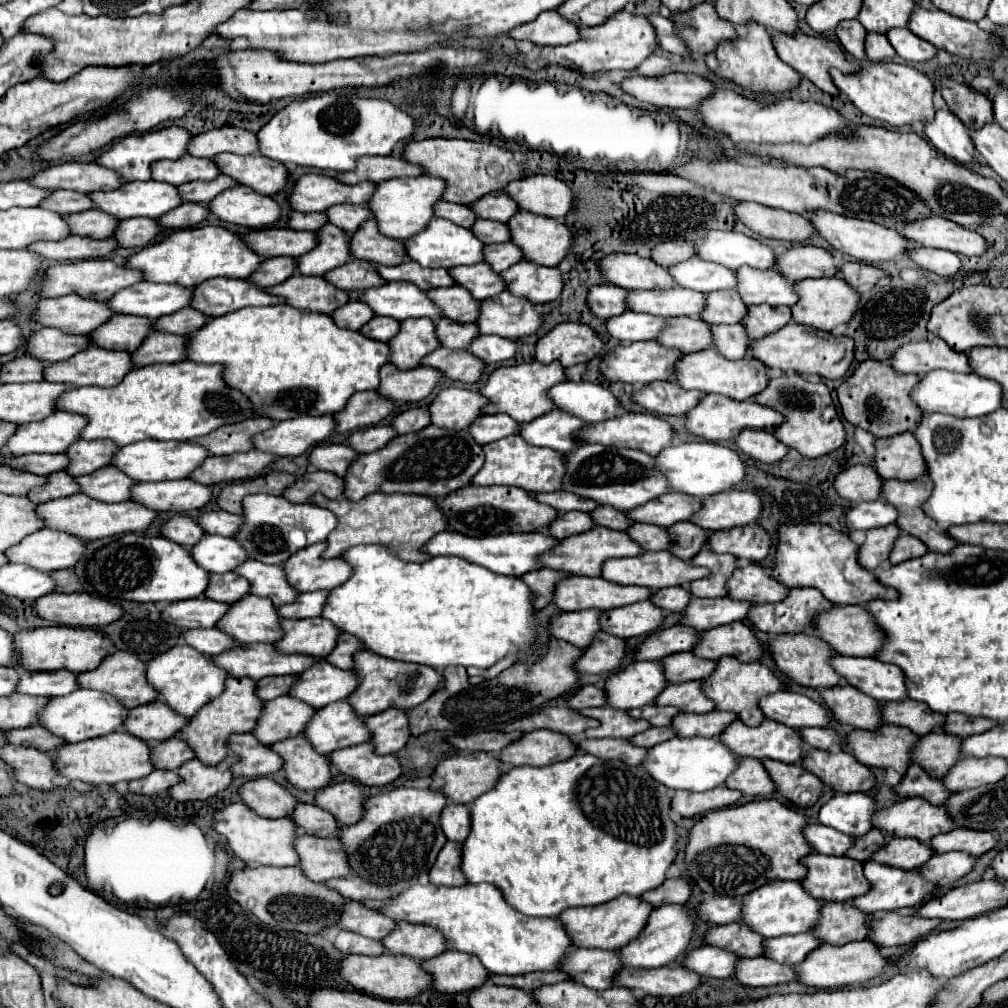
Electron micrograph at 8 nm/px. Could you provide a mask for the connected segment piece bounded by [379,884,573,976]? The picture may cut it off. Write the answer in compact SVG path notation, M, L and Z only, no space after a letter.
M415 884L399 892L379 908L379 912L393 920L437 928L447 942L447 950L475 954L485 970L493 974L517 976L537 970L555 970L565 952L573 948L559 920L537 920L509 908L501 892L489 884L465 884L459 888Z

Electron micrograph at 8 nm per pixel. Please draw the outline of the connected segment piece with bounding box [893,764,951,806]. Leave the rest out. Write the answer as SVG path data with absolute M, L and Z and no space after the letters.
M909 764L903 780L893 790L901 798L919 796L935 806L939 806L951 796L951 792L945 792L945 788L941 788L941 780L927 776L927 772L919 764Z

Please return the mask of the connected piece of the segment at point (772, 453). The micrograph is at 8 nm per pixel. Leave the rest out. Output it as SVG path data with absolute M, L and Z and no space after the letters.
M741 430L741 434L737 436L737 448L751 456L753 460L759 460L759 462L779 462L785 452L787 452L787 446L781 444L771 432L765 432L765 430Z

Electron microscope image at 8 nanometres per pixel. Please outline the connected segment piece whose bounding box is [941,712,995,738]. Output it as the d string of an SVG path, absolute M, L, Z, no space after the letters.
M951 712L949 716L945 716L941 730L947 732L947 734L965 738L965 736L971 736L971 734L977 734L977 732L985 732L993 726L995 726L993 720L969 720L969 716L961 716L961 714Z

